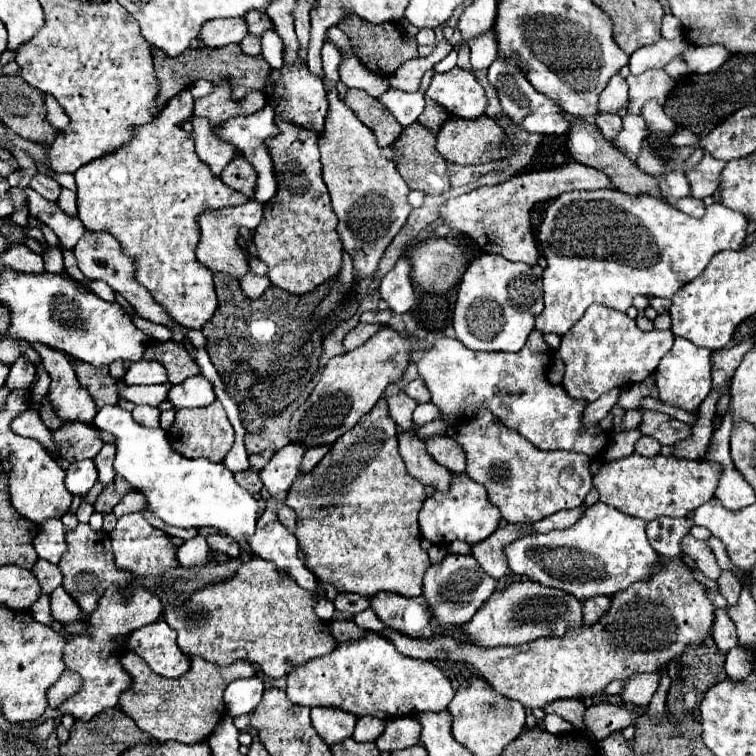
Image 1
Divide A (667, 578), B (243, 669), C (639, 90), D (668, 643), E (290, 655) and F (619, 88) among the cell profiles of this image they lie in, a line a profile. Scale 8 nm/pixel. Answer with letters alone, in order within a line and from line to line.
A D
B
C
E
F

